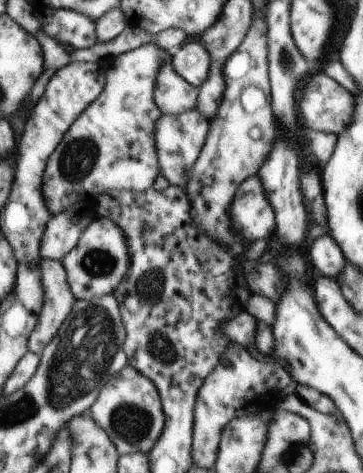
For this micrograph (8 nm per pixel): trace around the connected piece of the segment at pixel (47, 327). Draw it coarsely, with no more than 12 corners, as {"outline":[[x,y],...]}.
{"outline":[[42,260],[45,303],[28,340],[38,356],[76,299],[60,260]]}

